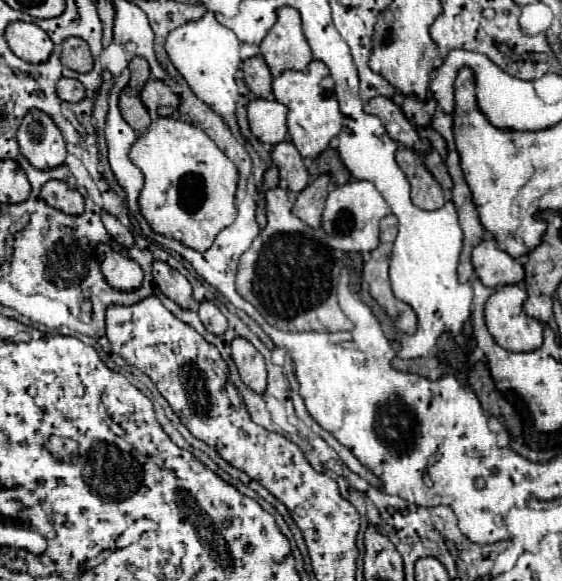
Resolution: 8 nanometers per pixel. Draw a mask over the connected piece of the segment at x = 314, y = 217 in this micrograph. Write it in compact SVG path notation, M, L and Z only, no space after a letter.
M323 173L319 175L315 181L311 181L307 185L307 189L303 189L297 195L297 201L293 205L293 213L305 221L309 227L319 229L321 227L321 213L323 213L323 205L329 193L329 175Z

